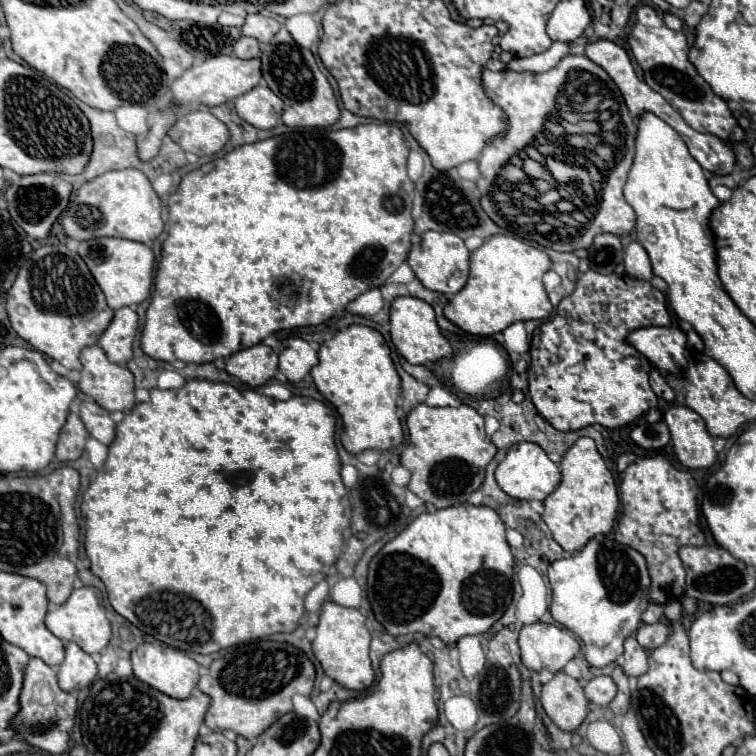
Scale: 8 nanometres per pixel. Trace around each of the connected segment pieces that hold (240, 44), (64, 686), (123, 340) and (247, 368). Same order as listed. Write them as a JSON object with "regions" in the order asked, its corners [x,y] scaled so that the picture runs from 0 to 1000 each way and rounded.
{"regions":[[[[319,48],[311,53],[311,74],[319,74],[319,77],[335,77],[335,74],[343,74],[343,56],[337,50],[329,50],[329,48]]],[[[83,849],[86,870],[83,878],[75,884],[78,910],[94,918],[115,910],[128,894],[128,878],[123,870],[110,862],[99,849]]],[[[173,407],[152,410],[142,437],[131,444],[131,458],[149,481],[165,481],[176,474],[173,458],[181,439],[181,415]]],[[[340,455],[335,460],[324,460],[308,471],[303,471],[303,476],[298,476],[298,489],[316,500],[319,505],[329,508],[332,513],[348,511],[353,503],[358,503],[366,492],[366,468],[351,458],[351,455]]]]}

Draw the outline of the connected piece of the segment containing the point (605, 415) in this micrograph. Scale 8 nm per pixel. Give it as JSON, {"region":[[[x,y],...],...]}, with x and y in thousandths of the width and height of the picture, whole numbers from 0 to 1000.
{"region":[[[776,357],[774,362],[769,362],[763,368],[763,376],[761,376],[761,384],[758,389],[747,392],[739,405],[737,405],[737,415],[731,418],[731,423],[724,423],[718,426],[716,431],[708,434],[705,439],[705,447],[702,447],[702,487],[700,487],[700,519],[702,519],[702,526],[705,526],[705,534],[710,540],[710,545],[726,558],[731,561],[731,566],[742,569],[742,571],[753,571],[753,569],[766,569],[766,566],[774,566],[774,563],[782,563],[782,561],[795,561],[800,566],[819,566],[819,563],[827,563],[827,561],[835,561],[840,558],[845,550],[856,548],[856,542],[861,540],[869,540],[872,529],[866,524],[866,519],[861,516],[858,511],[858,476],[843,466],[832,452],[829,452],[829,444],[843,437],[843,434],[851,434],[851,431],[885,431],[888,429],[888,421],[885,421],[885,413],[882,413],[882,402],[880,402],[880,392],[864,381],[858,373],[853,370],[843,370],[843,368],[835,368],[835,365],[816,365],[816,362],[792,362],[792,360],[784,360],[784,357]]]}

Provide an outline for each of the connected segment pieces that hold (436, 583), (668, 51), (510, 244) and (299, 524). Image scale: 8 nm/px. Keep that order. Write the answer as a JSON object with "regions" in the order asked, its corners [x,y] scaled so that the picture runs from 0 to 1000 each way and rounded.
{"regions":[[[[610,667],[560,677],[488,743],[485,791],[496,817],[517,841],[557,836],[599,854],[618,839],[644,836],[668,812],[679,791],[679,735],[668,714],[668,693],[657,677],[644,669]]],[[[845,5],[840,19],[843,19],[843,32],[832,45],[832,61],[840,79],[851,90],[853,108],[864,119],[869,119],[922,175],[943,177],[959,188],[964,185],[980,188],[985,183],[985,172],[972,161],[967,146],[962,143],[962,135],[940,119],[940,114],[925,101],[922,90],[914,85],[911,58],[906,45],[882,37],[877,24],[856,5]]],[[[663,310],[649,312],[647,317],[642,317],[636,328],[623,333],[620,370],[589,405],[586,410],[589,421],[626,444],[652,444],[657,439],[665,439],[673,429],[687,426],[687,423],[721,423],[729,415],[729,399],[724,394],[716,368],[726,354],[729,354],[729,344],[718,331],[705,328],[679,312],[663,312]]],[[[247,503],[245,511],[234,516],[202,513],[200,529],[181,534],[155,561],[152,582],[144,587],[144,603],[110,653],[107,680],[112,688],[112,730],[120,743],[120,757],[136,767],[142,791],[155,812],[187,836],[247,862],[279,865],[358,839],[388,836],[396,820],[405,825],[422,825],[427,802],[422,810],[403,811],[401,791],[433,762],[438,746],[451,733],[454,701],[464,690],[464,667],[459,648],[451,640],[448,622],[451,611],[443,593],[443,550],[440,542],[422,529],[385,524],[380,532],[372,532],[337,516],[313,516],[303,508],[274,503]]]]}

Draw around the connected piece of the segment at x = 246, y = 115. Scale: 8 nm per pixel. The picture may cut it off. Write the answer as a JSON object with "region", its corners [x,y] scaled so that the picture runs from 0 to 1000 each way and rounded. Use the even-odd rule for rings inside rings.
{"region":[[[337,114],[321,127],[311,130],[313,151],[337,169],[356,172],[366,167],[374,146],[374,132],[353,114]]]}

